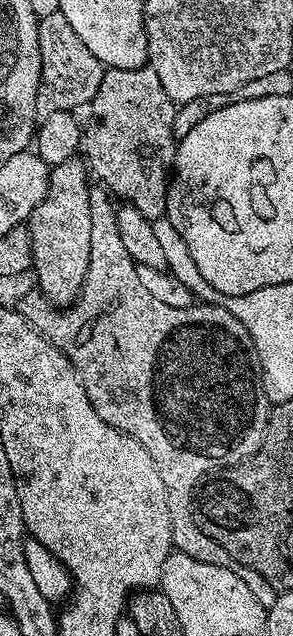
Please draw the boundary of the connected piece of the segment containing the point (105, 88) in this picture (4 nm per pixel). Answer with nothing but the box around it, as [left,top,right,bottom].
[84,65,176,221]

